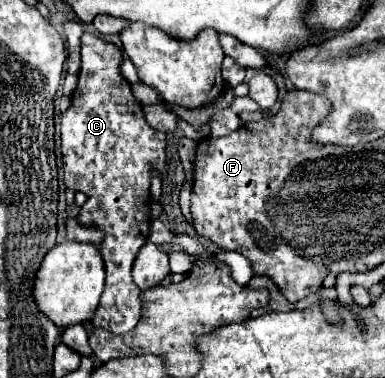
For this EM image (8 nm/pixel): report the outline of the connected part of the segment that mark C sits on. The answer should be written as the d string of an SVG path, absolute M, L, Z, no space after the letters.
M84 34L82 36L82 64L80 64L80 74L78 74L78 86L76 86L76 90L74 90L74 94L72 94L72 106L62 114L62 118L60 118L60 136L62 136L62 160L64 160L64 184L66 184L66 188L70 188L70 190L76 190L76 192L84 192L86 196L88 196L88 200L86 200L86 204L80 208L80 214L78 214L78 220L82 222L82 224L86 224L86 226L98 226L98 228L102 228L104 230L104 242L102 242L102 246L100 246L100 252L102 252L102 258L104 258L104 264L106 264L106 288L104 288L104 294L102 294L102 298L100 298L100 306L98 306L98 310L96 310L96 314L94 314L94 318L92 318L92 324L94 326L98 326L98 328L104 328L104 330L110 330L112 334L126 334L126 332L130 332L136 324L138 324L138 320L140 320L140 310L142 310L142 302L140 302L140 288L134 284L134 280L132 280L132 262L134 262L134 258L136 258L136 254L138 254L138 250L142 248L142 244L146 242L146 238L148 238L148 232L150 232L150 168L154 166L162 176L166 174L166 134L164 132L158 132L158 130L154 130L154 128L150 128L148 126L148 122L146 122L146 118L144 118L144 112L142 112L142 106L136 102L136 98L132 96L132 90L130 90L130 84L128 84L128 80L120 74L120 64L122 64L122 50L118 48L118 46L114 46L114 44L110 44L110 42L106 42L106 40L102 40L102 38L98 38L98 36L94 36L94 34Z

